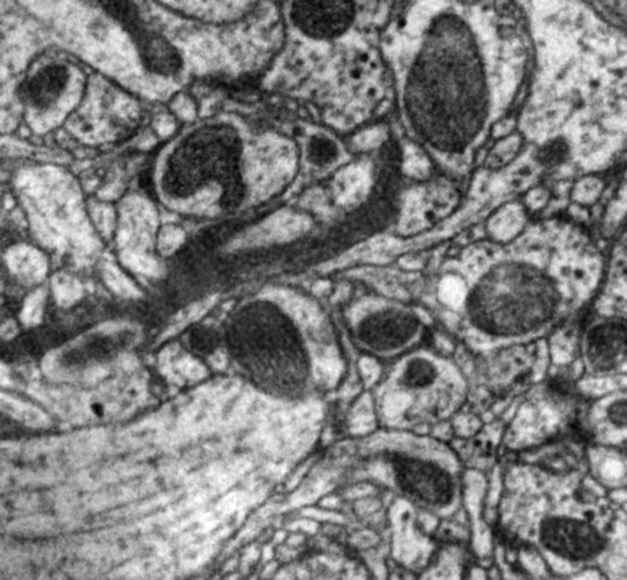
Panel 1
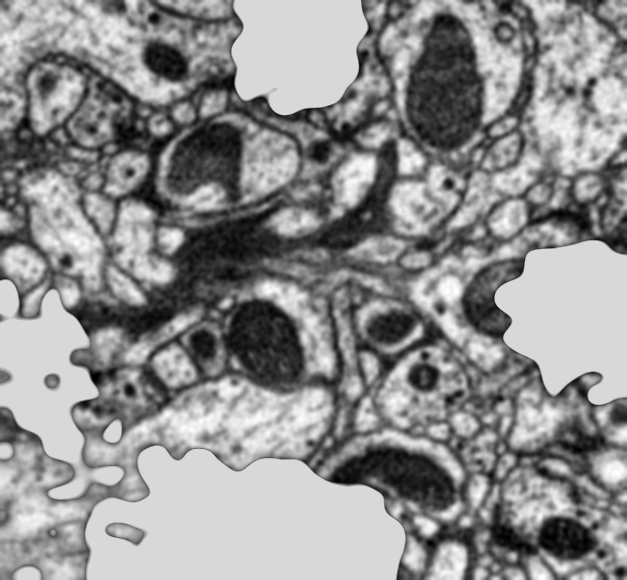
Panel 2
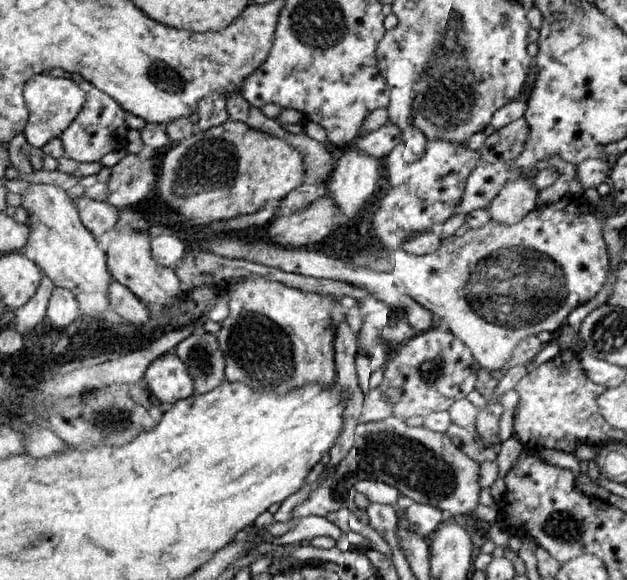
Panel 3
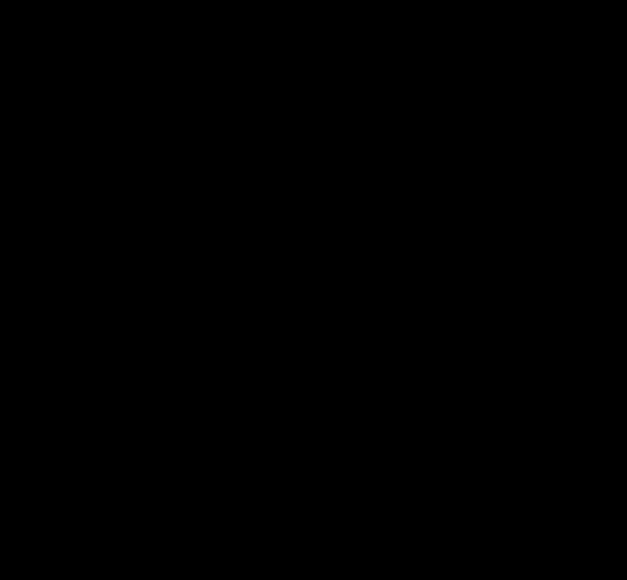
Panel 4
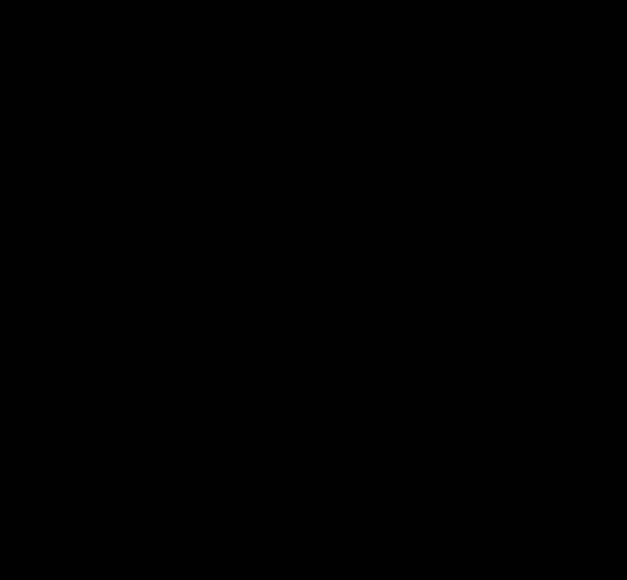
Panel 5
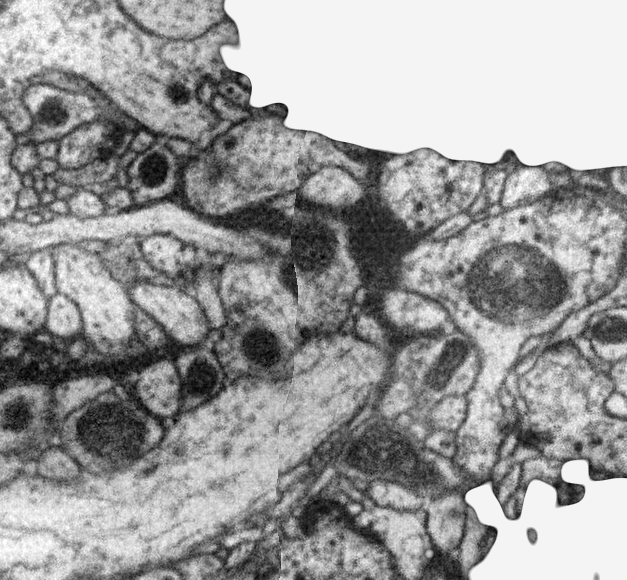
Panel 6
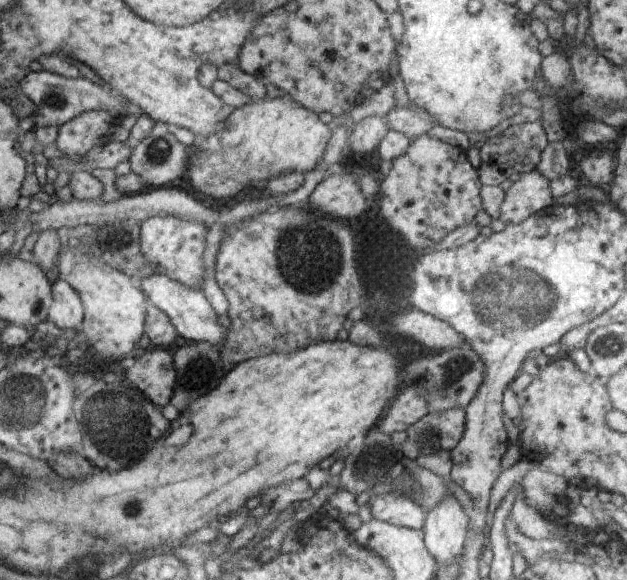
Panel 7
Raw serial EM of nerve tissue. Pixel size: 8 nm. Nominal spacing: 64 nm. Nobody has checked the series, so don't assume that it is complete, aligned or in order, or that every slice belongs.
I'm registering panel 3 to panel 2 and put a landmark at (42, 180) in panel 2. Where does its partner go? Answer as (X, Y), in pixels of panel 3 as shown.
(40, 191)

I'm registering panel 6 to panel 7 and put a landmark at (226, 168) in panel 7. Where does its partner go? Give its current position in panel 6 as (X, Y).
(224, 182)

